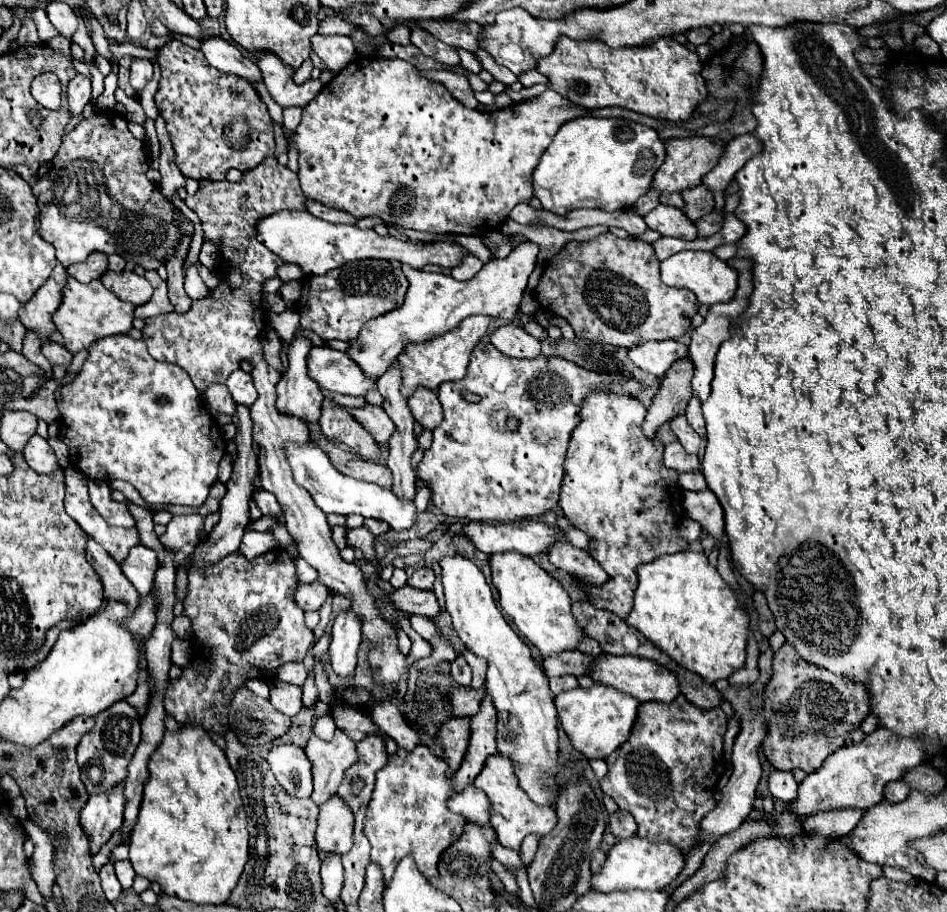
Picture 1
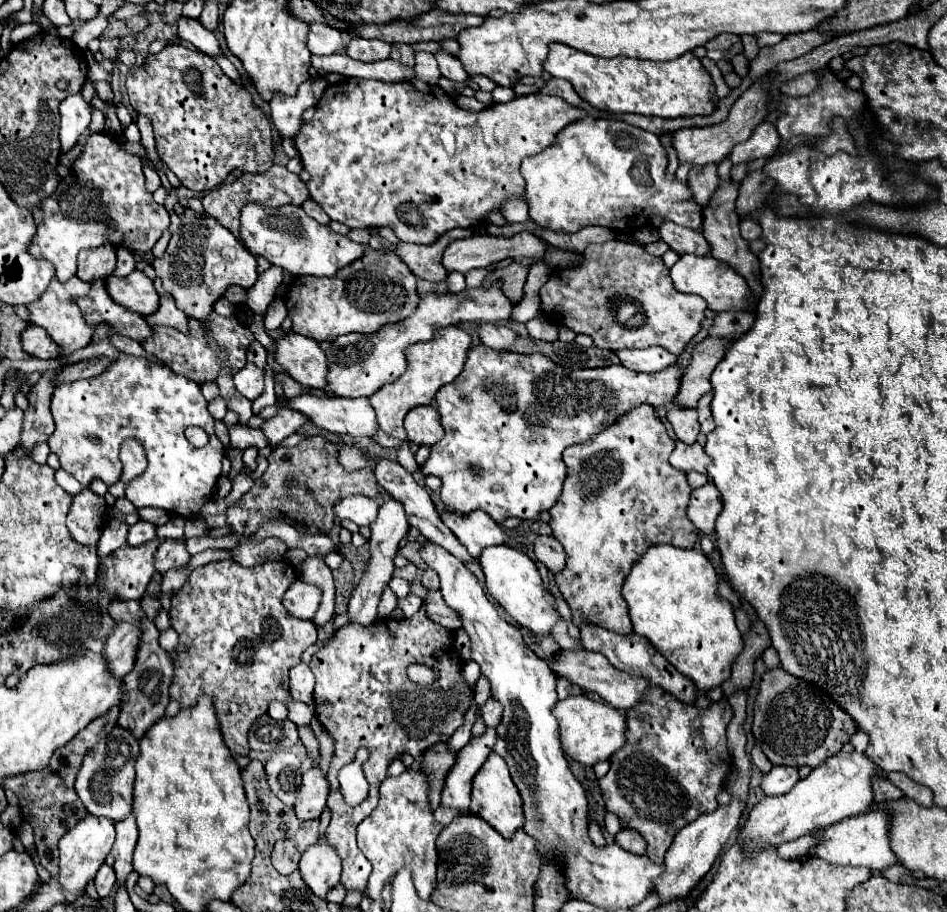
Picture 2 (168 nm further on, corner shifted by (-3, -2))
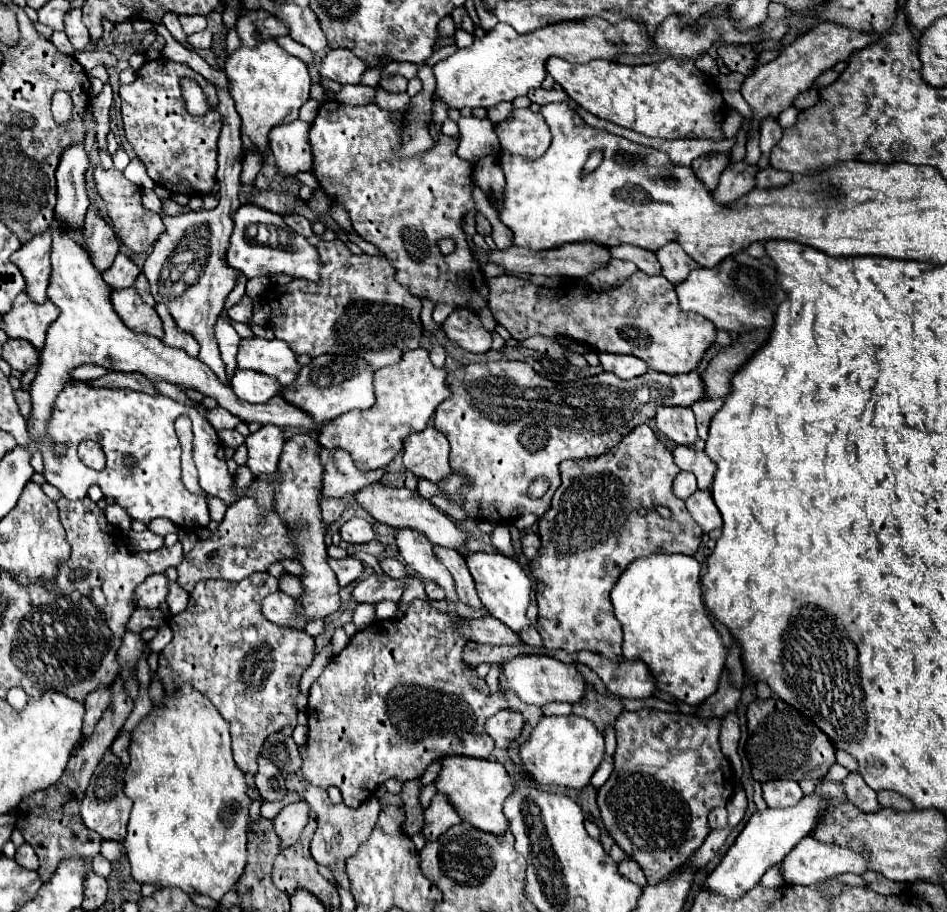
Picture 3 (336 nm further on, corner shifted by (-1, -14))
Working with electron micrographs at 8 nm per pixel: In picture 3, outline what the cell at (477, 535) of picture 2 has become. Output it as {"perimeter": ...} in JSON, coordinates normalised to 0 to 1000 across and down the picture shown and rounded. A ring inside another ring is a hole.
{"perimeter":[[[400,527],[392,530],[383,536],[379,536],[375,541],[375,549],[400,573],[413,576],[413,578],[438,578],[442,582],[447,582],[459,598],[466,600],[476,600],[476,602],[487,602],[489,595],[493,593],[493,587],[480,578],[480,573],[461,556],[457,556],[451,547],[447,547],[440,538],[432,538],[432,536],[415,536],[415,534],[407,534]]]}

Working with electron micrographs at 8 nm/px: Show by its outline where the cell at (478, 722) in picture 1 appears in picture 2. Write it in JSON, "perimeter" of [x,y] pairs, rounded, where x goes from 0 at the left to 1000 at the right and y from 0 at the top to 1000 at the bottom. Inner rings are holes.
{"perimeter":[[[514,797],[510,806],[499,808],[485,826],[483,837],[474,845],[470,854],[470,865],[466,870],[466,883],[491,889],[497,878],[497,859],[504,850],[504,843],[514,834],[516,826],[521,823],[523,815],[523,799]]]}

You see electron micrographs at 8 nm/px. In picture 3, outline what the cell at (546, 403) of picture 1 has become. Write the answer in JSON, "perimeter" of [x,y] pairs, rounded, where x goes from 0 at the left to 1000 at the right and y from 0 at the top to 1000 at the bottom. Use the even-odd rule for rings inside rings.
{"perimeter":[[[523,396],[523,398],[495,398],[495,400],[489,400],[480,407],[476,407],[472,411],[472,424],[476,424],[476,435],[470,438],[461,448],[459,448],[459,468],[472,479],[474,488],[476,488],[476,499],[474,499],[474,510],[478,514],[478,519],[474,521],[472,530],[464,530],[466,536],[470,536],[472,541],[487,541],[491,545],[491,552],[487,552],[487,556],[495,563],[495,569],[512,569],[512,571],[521,571],[521,573],[540,573],[544,571],[546,567],[554,565],[554,563],[563,563],[567,567],[571,567],[580,556],[582,556],[582,545],[586,541],[586,536],[592,532],[592,523],[590,523],[590,508],[595,503],[622,503],[622,501],[633,501],[641,495],[645,495],[649,488],[656,486],[656,481],[668,473],[673,466],[690,459],[694,446],[698,444],[721,444],[721,446],[730,446],[734,440],[742,438],[744,435],[744,424],[742,424],[742,418],[740,418],[740,411],[736,407],[730,407],[730,409],[723,409],[723,411],[702,411],[702,409],[692,409],[692,407],[685,407],[683,411],[675,411],[671,416],[654,416],[652,411],[645,411],[645,409],[633,409],[633,411],[626,411],[626,413],[620,413],[620,416],[611,416],[611,418],[605,418],[605,420],[586,420],[586,418],[580,418],[580,416],[573,416],[571,411],[567,411],[561,400],[552,398],[552,396]],[[567,523],[578,523],[580,525],[580,538],[571,545],[571,547],[559,547],[556,545],[556,534],[567,525]]]}

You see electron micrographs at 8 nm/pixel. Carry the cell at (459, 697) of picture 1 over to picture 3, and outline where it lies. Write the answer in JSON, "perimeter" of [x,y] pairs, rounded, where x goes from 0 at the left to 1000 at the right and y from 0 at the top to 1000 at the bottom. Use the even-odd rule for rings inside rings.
{"perimeter":[[[527,780],[514,791],[514,804],[523,810],[525,819],[535,821],[552,802],[554,788],[546,780]]]}

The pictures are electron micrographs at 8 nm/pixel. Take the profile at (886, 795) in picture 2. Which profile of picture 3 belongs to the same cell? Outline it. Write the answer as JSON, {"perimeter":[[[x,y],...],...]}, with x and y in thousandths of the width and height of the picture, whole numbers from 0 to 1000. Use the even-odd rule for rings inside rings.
{"perimeter":[[[897,848],[890,854],[890,863],[894,867],[897,880],[901,880],[903,885],[907,885],[909,889],[922,891],[922,889],[930,887],[930,883],[926,878],[926,870],[911,856],[911,852],[907,848]]]}

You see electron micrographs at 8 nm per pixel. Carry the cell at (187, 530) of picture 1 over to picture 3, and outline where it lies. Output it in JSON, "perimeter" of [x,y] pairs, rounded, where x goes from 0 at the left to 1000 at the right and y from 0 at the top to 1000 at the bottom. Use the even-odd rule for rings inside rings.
{"perimeter":[[[172,628],[155,633],[143,646],[143,666],[145,668],[166,668],[176,655],[176,633]]]}

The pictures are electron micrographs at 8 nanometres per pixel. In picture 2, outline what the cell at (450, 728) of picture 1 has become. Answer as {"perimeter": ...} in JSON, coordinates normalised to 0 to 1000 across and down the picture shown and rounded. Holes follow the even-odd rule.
{"perimeter":[[[459,815],[457,819],[453,819],[453,823],[447,826],[447,845],[451,845],[455,852],[453,880],[457,887],[461,887],[466,880],[466,863],[470,861],[470,850],[480,834],[480,823],[474,823],[472,815]]]}

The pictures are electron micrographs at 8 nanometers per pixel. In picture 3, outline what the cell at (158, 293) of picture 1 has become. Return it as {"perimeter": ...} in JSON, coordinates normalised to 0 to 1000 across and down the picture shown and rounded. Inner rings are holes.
{"perimeter":[[[168,332],[168,334],[164,337],[164,341],[166,341],[166,345],[168,345],[170,352],[172,352],[172,361],[174,361],[172,376],[178,378],[178,380],[193,383],[193,385],[197,385],[202,391],[208,391],[208,387],[210,387],[210,376],[208,376],[202,367],[197,367],[195,363],[189,363],[189,359],[185,359],[185,352],[183,352],[183,348],[178,345],[176,337],[172,337],[172,334]]]}

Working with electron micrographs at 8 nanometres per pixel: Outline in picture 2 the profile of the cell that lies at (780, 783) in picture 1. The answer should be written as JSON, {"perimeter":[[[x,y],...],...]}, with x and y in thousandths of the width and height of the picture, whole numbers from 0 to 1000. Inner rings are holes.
{"perimeter":[[[816,841],[806,850],[804,865],[808,872],[829,872],[844,856],[844,848],[839,841]]]}

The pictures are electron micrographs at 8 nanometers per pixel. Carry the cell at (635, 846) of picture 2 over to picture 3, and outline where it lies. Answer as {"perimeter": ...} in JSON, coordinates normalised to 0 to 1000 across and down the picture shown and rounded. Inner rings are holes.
{"perimeter":[[[658,942],[656,946],[654,946],[654,957],[658,959],[658,962],[662,962],[664,966],[668,966],[668,968],[673,968],[675,973],[683,973],[683,966],[681,966],[681,959],[679,959],[679,955],[677,955],[677,951],[668,944],[668,942]]]}

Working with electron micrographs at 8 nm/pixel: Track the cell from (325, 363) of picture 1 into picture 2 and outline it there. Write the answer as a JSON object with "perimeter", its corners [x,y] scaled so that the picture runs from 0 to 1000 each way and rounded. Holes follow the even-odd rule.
{"perimeter":[[[305,365],[293,372],[293,398],[318,422],[343,427],[345,424],[345,389],[333,372]]]}

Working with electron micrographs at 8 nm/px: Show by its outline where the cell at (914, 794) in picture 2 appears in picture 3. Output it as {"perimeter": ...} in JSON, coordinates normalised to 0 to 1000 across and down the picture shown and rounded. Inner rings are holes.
{"perimeter":[[[928,867],[926,876],[928,876],[930,885],[941,885],[945,889],[962,889],[964,887],[964,880],[945,867]]]}

